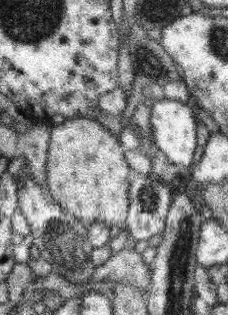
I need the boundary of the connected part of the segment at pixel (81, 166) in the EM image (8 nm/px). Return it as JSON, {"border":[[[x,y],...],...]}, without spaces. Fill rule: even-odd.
{"border":[[[87,117],[65,118],[62,125],[53,125],[46,173],[50,196],[62,210],[82,220],[86,228],[96,222],[124,228],[133,172],[125,161],[123,151],[114,135],[96,120]]]}

